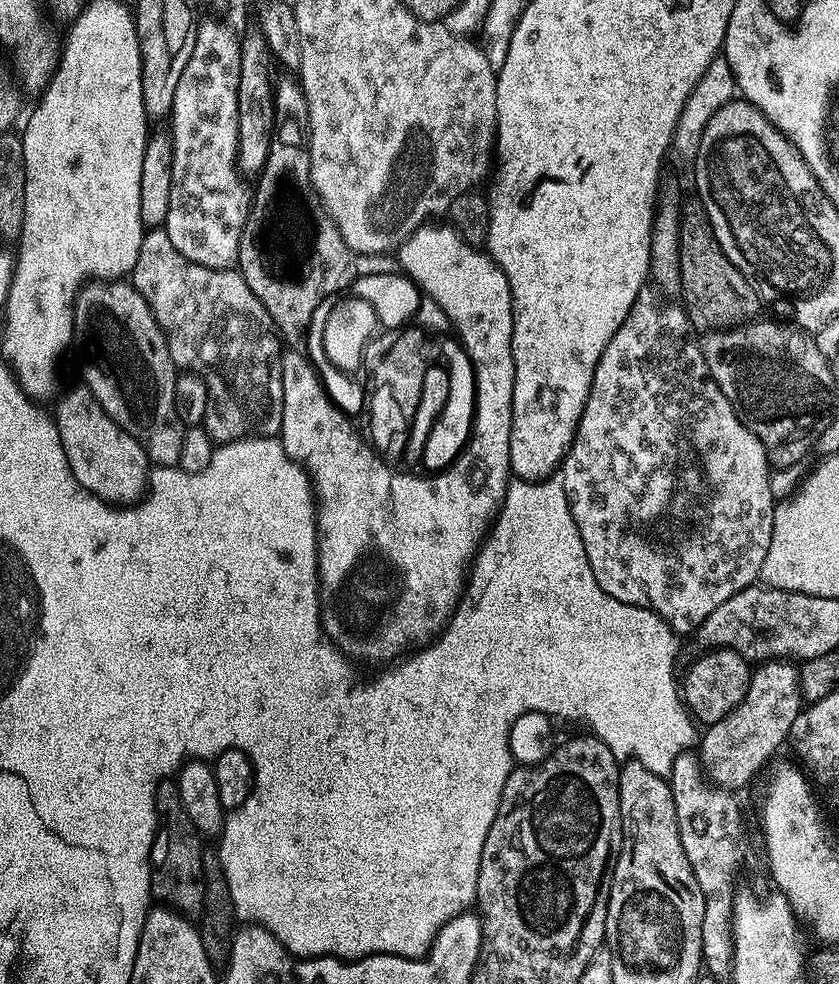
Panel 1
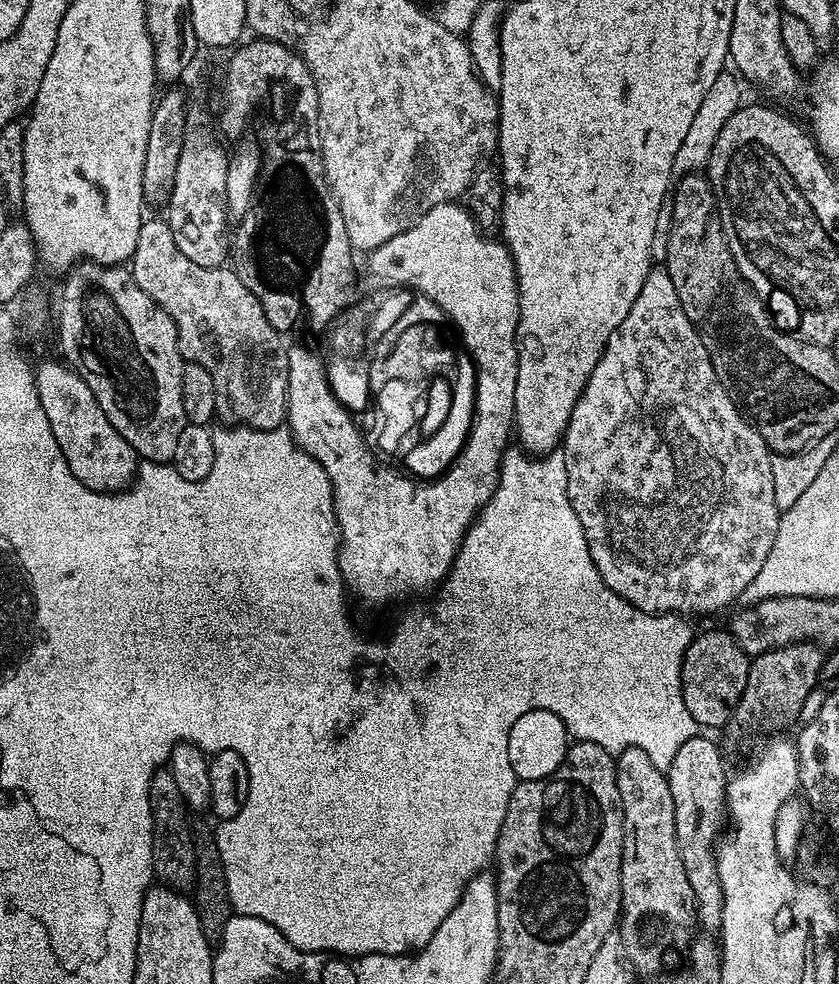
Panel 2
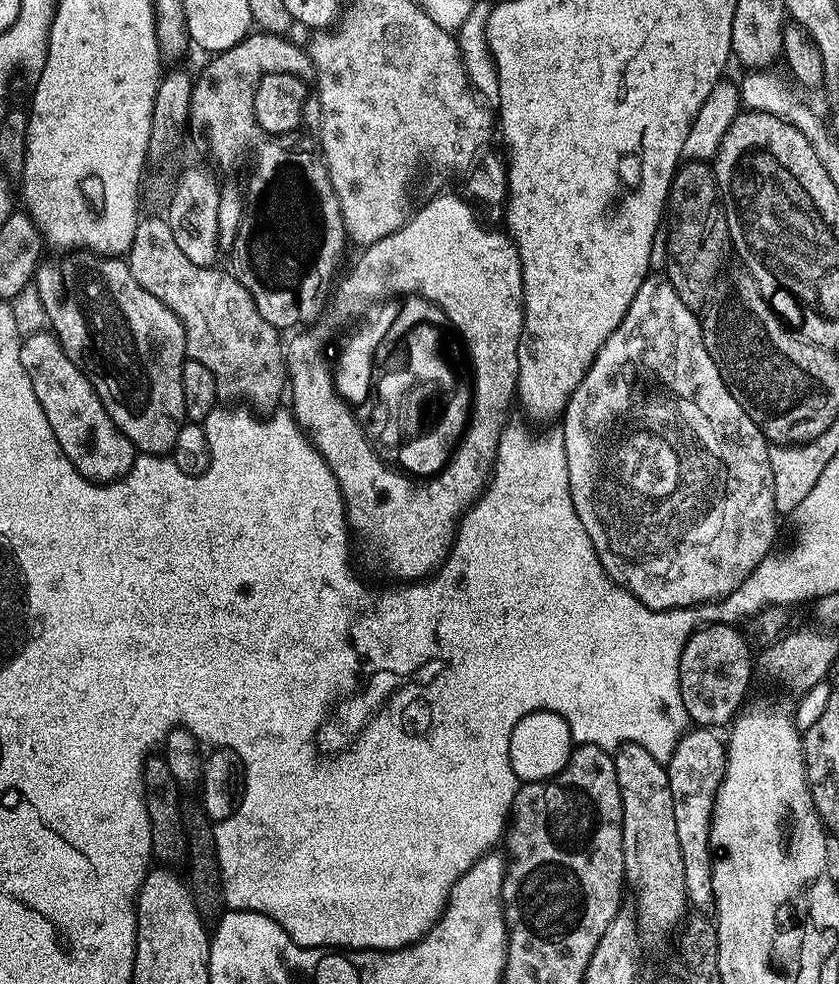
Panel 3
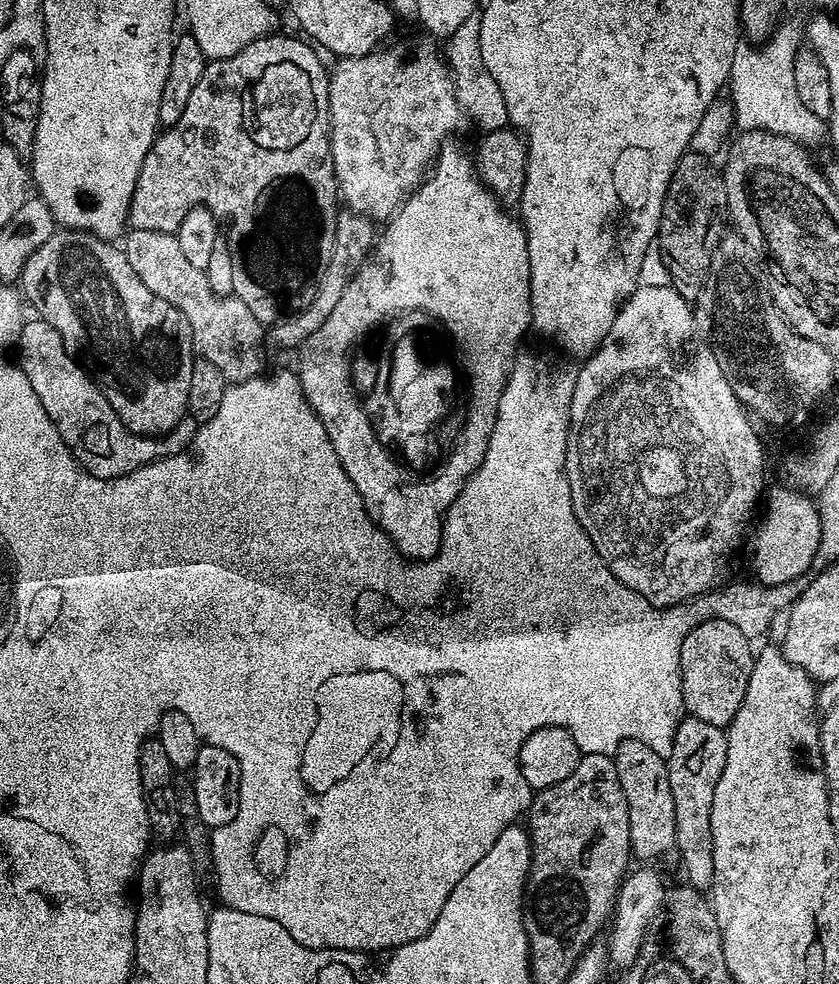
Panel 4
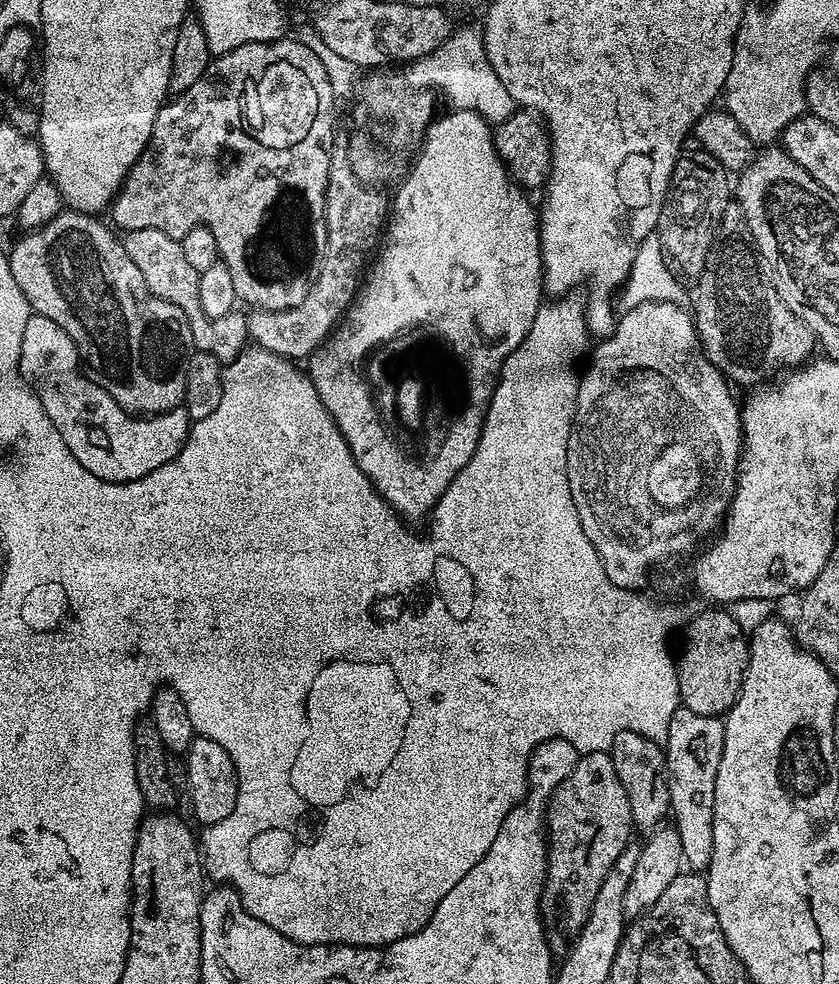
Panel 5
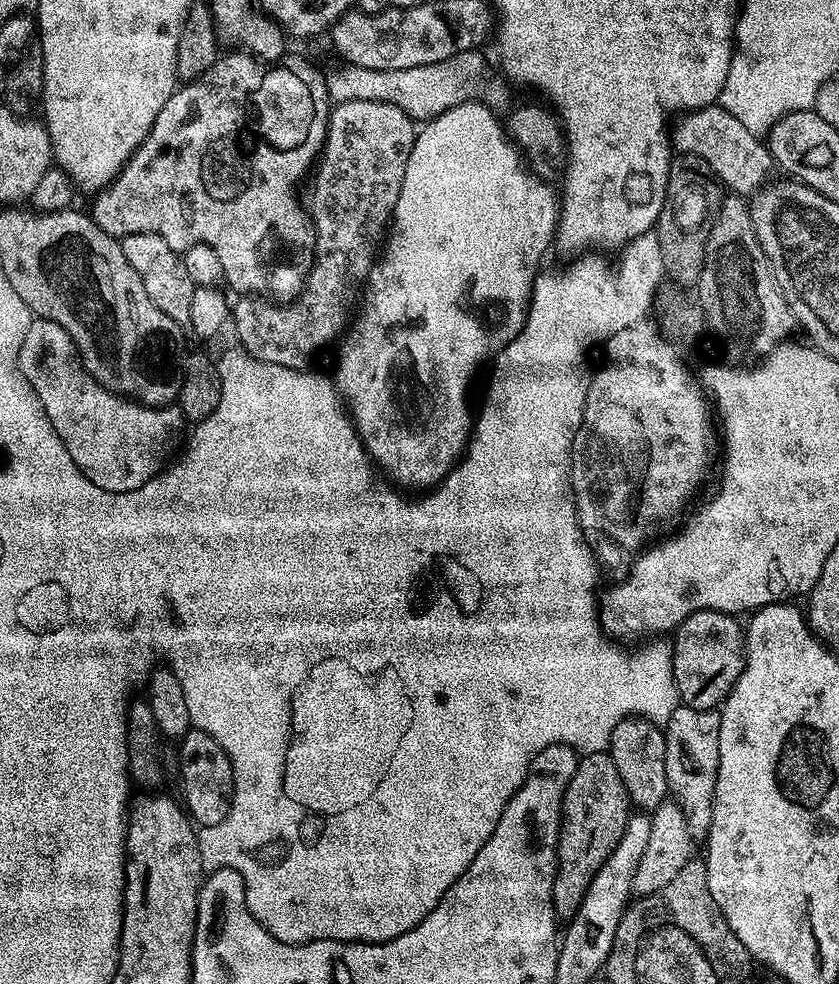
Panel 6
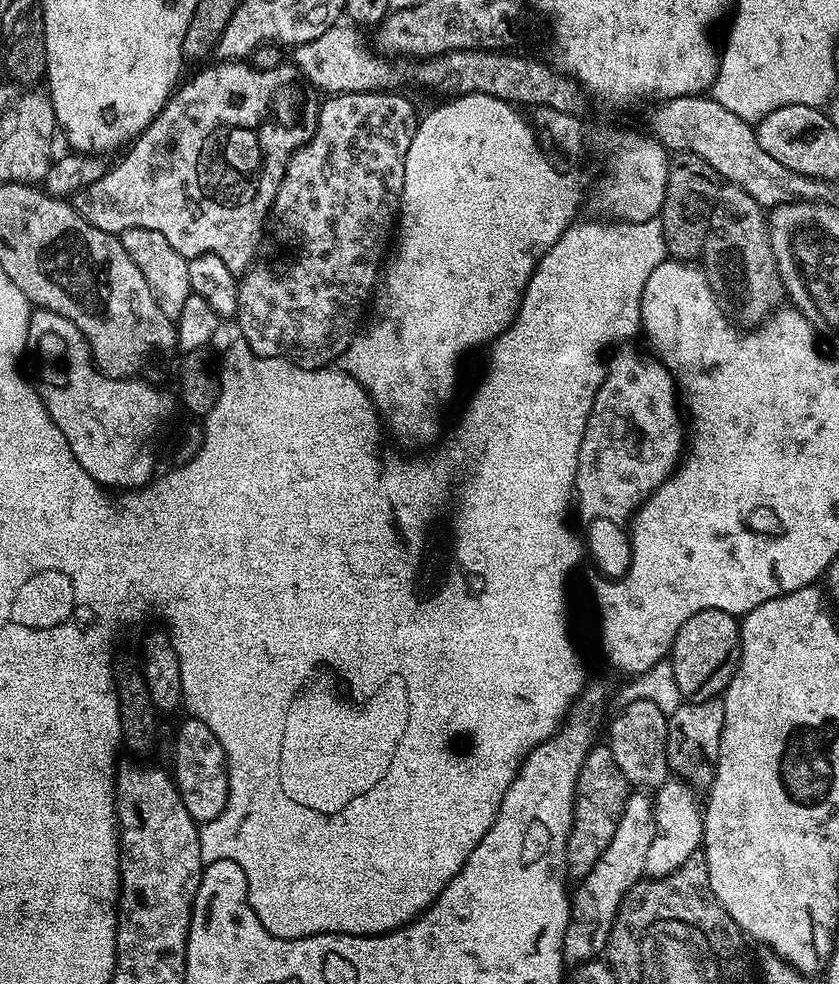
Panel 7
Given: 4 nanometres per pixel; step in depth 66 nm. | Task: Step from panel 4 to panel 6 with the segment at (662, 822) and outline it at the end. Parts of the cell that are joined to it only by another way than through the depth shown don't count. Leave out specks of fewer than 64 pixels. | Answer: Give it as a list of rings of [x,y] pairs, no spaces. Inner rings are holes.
[[[629,716],[628,719],[618,722],[614,726],[612,737],[608,743],[610,755],[614,766],[618,766],[618,774],[628,791],[628,799],[637,809],[651,810],[657,808],[664,800],[669,799],[668,779],[666,778],[666,742],[664,741],[665,729],[659,724],[651,724],[643,716]]]

